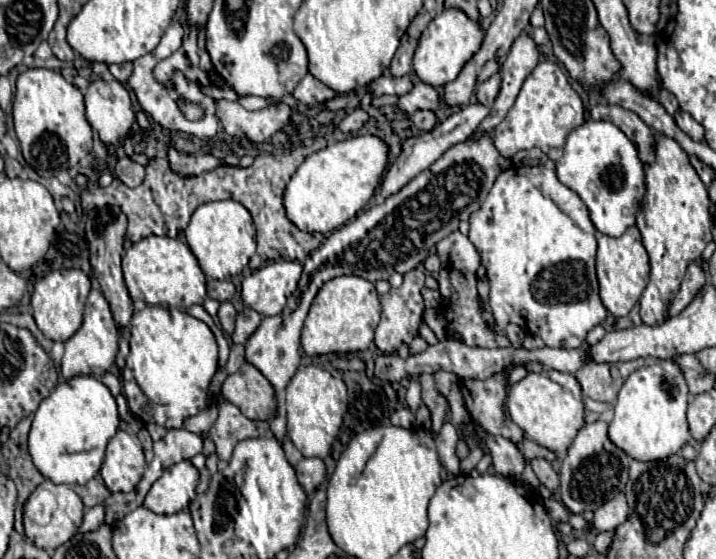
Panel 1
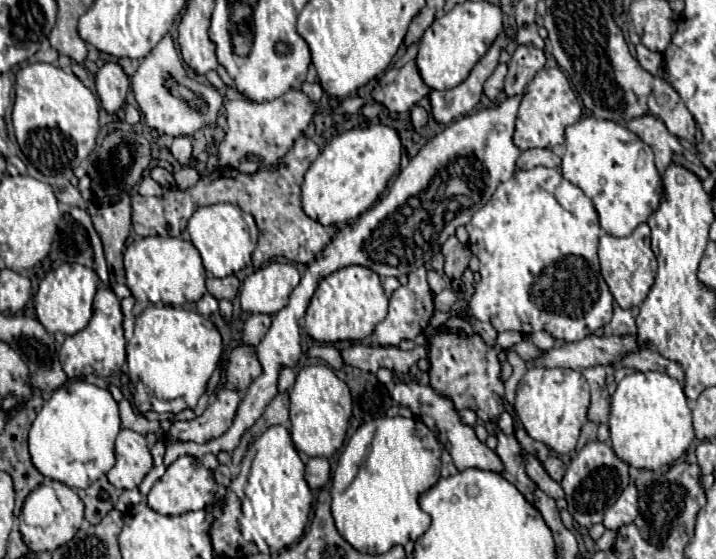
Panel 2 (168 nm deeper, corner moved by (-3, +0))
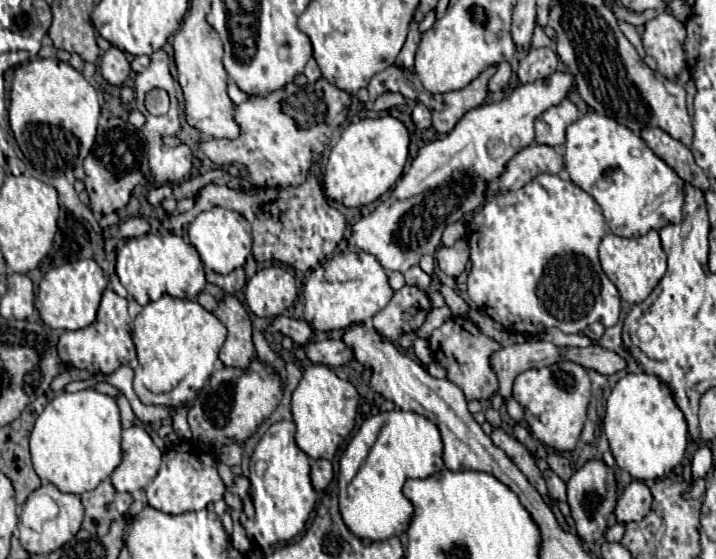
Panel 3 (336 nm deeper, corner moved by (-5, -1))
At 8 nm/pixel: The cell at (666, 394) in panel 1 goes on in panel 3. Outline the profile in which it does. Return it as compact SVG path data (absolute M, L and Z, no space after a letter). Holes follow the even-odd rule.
M629 373L613 387L607 399L603 429L617 467L641 481L669 473L679 465L689 443L685 417L675 405L671 391L657 377L647 373Z

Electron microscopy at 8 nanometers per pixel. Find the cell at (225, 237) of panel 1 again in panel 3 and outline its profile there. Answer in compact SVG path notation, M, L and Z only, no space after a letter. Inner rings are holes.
M213 207L203 211L191 225L189 225L189 241L197 249L205 267L211 267L215 273L227 275L237 267L243 267L247 257L251 255L251 225L235 211L227 211L221 207Z

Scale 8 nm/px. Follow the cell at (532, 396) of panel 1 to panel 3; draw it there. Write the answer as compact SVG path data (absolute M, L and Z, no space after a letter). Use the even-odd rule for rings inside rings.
M559 361L553 363L551 367L523 371L521 375L517 375L513 383L513 399L521 403L531 433L535 435L535 439L557 451L575 449L587 417L589 397L591 381L587 369L571 361Z

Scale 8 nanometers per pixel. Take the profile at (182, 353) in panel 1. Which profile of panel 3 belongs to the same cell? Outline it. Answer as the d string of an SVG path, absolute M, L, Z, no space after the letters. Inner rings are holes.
M163 295L159 301L145 305L143 311L135 317L132 334L139 363L134 369L133 381L138 397L143 403L187 401L187 387L198 394L215 369L215 361L221 345L225 343L225 337L227 329L223 327L223 323L211 311L203 309L197 301ZM141 381L149 391L163 395L149 393Z

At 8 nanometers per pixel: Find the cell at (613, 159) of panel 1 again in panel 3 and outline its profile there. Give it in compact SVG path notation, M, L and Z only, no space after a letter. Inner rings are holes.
M589 111L583 117L579 117L575 123L571 123L571 127L567 127L565 169L569 171L571 181L599 203L609 229L619 237L637 239L651 229L659 231L661 227L679 223L679 219L683 219L685 181L663 159L659 159L639 135L635 135L631 129L627 129L625 125L617 123L611 117Z

